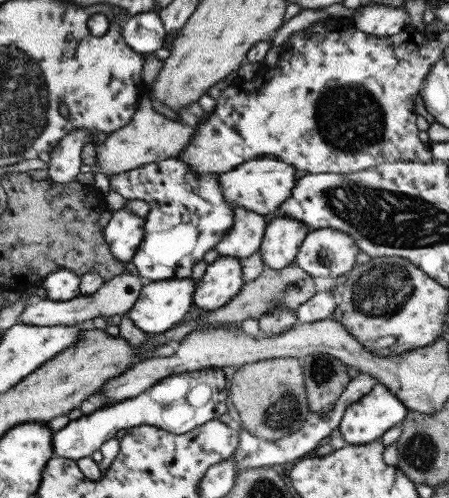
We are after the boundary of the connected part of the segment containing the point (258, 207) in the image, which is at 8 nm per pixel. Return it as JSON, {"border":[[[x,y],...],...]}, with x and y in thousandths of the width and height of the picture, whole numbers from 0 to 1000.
{"border":[[[590,311],[590,315],[548,323],[517,343],[488,349],[483,359],[490,363],[490,382],[494,382],[501,406],[517,418],[535,414],[575,432],[608,436],[633,404],[648,394],[659,373],[657,345],[655,333],[624,323],[608,311]]]}

